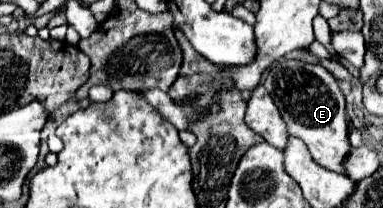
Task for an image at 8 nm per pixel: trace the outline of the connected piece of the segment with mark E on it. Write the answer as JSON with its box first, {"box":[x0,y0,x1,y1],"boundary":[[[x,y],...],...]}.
{"box":[263,59,351,173],"boundary":[[[283,59],[269,69],[263,87],[269,91],[275,105],[279,107],[281,117],[287,123],[287,131],[307,145],[313,161],[331,171],[345,173],[341,163],[351,151],[351,145],[347,133],[345,97],[339,89],[337,79],[323,65]]]}

